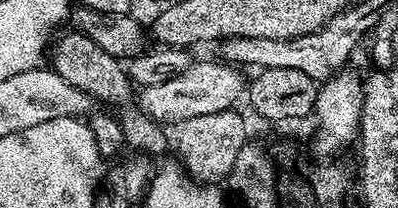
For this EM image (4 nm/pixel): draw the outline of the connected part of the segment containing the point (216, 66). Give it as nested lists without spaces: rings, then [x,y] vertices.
[[[195,60],[183,71],[176,75],[176,79],[168,79],[168,83],[156,83],[156,87],[142,89],[140,93],[140,107],[154,121],[167,123],[175,121],[181,123],[188,119],[196,119],[196,115],[212,115],[216,111],[234,109],[238,96],[244,93],[243,70],[221,60]]]

